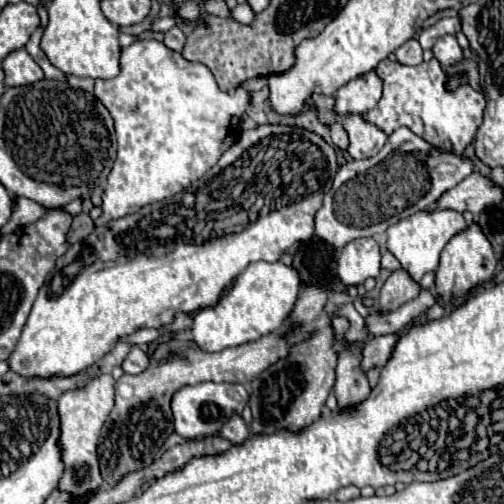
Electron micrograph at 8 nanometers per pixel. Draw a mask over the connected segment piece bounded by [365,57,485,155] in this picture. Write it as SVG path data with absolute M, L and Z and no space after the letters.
M435 57L427 63L419 63L417 67L383 59L377 65L377 75L383 79L383 97L371 111L367 111L367 121L373 121L387 135L399 127L409 127L415 135L423 137L431 145L437 145L441 151L461 155L467 149L483 121L485 97L479 91L471 89L469 85L461 85L457 93L445 93L447 75Z

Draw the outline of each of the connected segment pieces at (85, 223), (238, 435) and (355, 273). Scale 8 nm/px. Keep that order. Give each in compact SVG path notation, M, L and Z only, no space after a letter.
M81 213L81 215L73 217L71 229L69 229L69 233L67 233L67 243L73 245L73 243L77 243L77 241L83 241L93 229L95 229L93 219L91 219L87 213Z
M233 415L221 429L221 437L227 437L231 443L241 443L249 435L249 427L245 425L241 415Z
M361 237L347 243L337 263L337 275L345 285L361 285L367 277L379 275L381 247L373 237Z

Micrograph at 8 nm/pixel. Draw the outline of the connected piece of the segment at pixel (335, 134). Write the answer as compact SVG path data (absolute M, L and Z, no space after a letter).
M333 125L333 129L331 129L331 139L333 139L333 143L335 143L341 151L345 151L347 145L349 145L347 133L345 133L345 129L341 129L341 125Z

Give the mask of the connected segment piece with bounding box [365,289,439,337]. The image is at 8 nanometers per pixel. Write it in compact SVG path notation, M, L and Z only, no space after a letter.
M423 289L417 299L411 299L407 303L403 303L395 311L389 311L389 313L375 311L369 317L365 317L365 331L371 337L389 335L389 333L401 333L403 329L407 329L415 319L419 319L435 303L439 303L439 297L433 291Z

